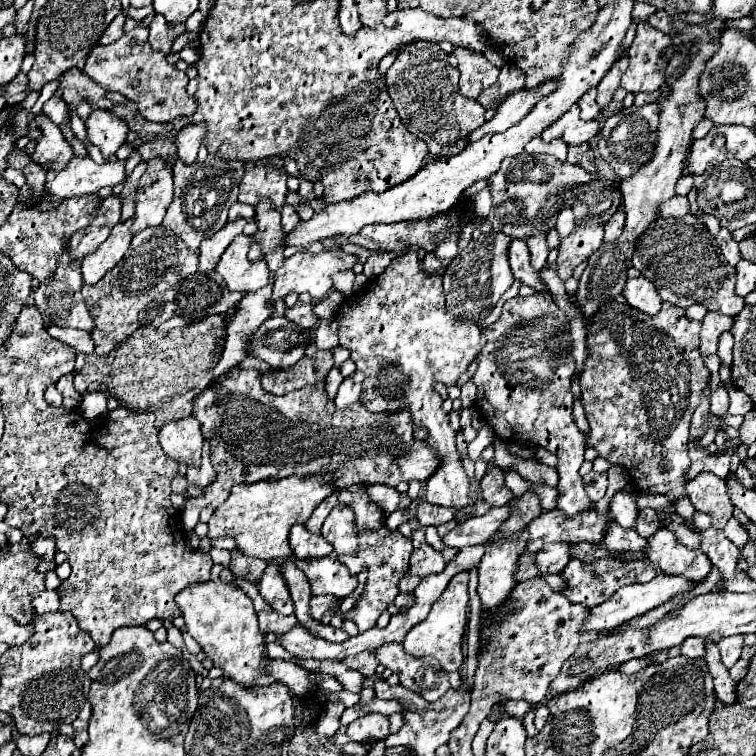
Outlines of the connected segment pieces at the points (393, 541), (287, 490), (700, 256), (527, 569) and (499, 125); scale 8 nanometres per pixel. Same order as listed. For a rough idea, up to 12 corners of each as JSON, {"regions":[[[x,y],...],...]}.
{"regions":[[[334,506],[322,536],[358,574],[360,602],[342,616],[364,632],[398,596],[412,542],[400,532],[360,532]],[[334,476],[236,484],[208,526],[244,554],[292,558],[288,532]],[[698,216],[658,218],[634,268],[680,308],[736,316],[736,270]],[[524,554],[520,558],[520,572],[516,580],[530,580],[540,576],[534,556]],[[546,82],[532,92],[510,94],[492,120],[476,128],[468,142],[504,132],[522,120],[538,98],[554,90]]]}

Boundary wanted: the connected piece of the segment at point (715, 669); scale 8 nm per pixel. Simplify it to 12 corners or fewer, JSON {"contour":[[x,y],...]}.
{"contour":[[706,638],[708,670],[724,706],[736,702],[736,682],[720,662],[718,646]]}

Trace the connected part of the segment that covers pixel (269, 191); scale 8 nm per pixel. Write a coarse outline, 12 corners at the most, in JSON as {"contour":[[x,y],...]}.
{"contour":[[256,164],[240,182],[238,200],[270,198],[284,206],[286,172]]}

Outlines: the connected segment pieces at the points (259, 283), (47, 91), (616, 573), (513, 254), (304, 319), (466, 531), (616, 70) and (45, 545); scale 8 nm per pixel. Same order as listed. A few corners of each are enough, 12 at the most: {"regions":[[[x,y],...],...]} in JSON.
{"regions":[[[238,234],[216,272],[230,290],[268,284],[266,260],[248,260],[254,236]],[[58,80],[43,86],[35,105],[33,115],[42,110],[58,88]],[[570,560],[560,574],[570,602],[602,604],[618,588],[656,576],[644,560]],[[512,240],[508,264],[514,278],[546,292],[536,270],[530,270],[526,240]],[[302,302],[286,310],[286,318],[300,328],[312,328],[318,316]],[[490,508],[450,530],[452,548],[484,544],[508,518],[508,508]],[[628,52],[600,80],[596,102],[608,106],[620,76],[628,66]],[[38,538],[30,550],[40,560],[52,562],[56,548],[54,538]]]}

